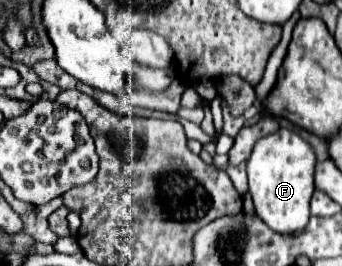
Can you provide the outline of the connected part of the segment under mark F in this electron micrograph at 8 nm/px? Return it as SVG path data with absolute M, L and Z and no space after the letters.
M280 128L260 138L248 158L248 188L258 216L278 234L294 234L306 228L310 218L310 198L314 192L316 154L300 134Z

